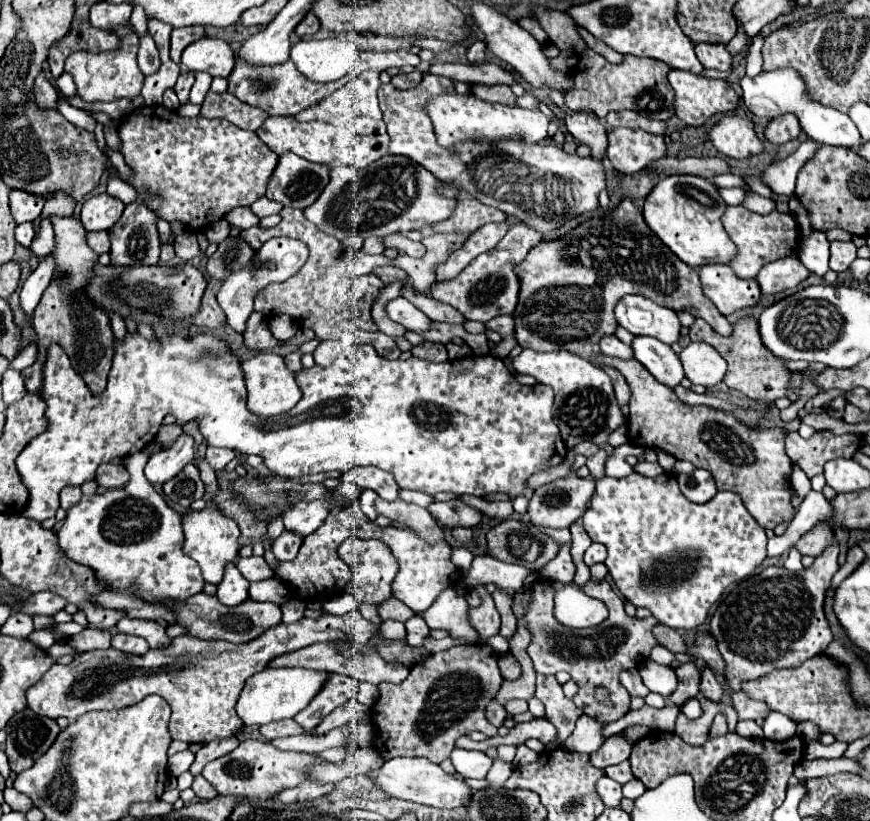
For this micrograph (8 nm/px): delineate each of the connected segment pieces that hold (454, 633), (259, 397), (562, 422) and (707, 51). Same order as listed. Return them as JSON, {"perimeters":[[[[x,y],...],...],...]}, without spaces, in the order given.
{"perimeters":[[[[459,585],[447,587],[439,595],[439,599],[423,613],[417,613],[425,619],[429,629],[445,629],[451,633],[451,637],[467,639],[469,643],[481,643],[481,637],[471,627],[467,619],[467,601],[465,601],[465,589]]],[[[261,353],[249,361],[243,361],[243,373],[245,373],[245,383],[247,383],[247,393],[249,393],[247,407],[257,415],[263,415],[263,417],[281,415],[285,411],[293,409],[297,405],[297,401],[303,397],[303,393],[295,381],[295,373],[285,367],[285,361],[281,355]]],[[[525,349],[519,357],[513,359],[513,367],[519,373],[531,375],[539,383],[549,385],[555,391],[557,401],[553,403],[553,419],[567,447],[573,447],[581,441],[591,441],[599,447],[607,447],[607,437],[625,423],[609,375],[589,361],[575,357],[563,349],[551,353]]],[[[699,43],[695,47],[697,59],[705,69],[717,69],[717,71],[729,71],[733,57],[723,45],[709,45],[709,43]]]]}

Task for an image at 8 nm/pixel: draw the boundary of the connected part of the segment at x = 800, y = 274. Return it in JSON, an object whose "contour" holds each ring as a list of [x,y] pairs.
{"contour":[[[797,255],[767,263],[759,275],[757,275],[757,283],[761,287],[763,293],[781,293],[785,289],[797,287],[801,281],[805,281],[809,277],[809,271],[803,267],[803,263],[797,259]]]}

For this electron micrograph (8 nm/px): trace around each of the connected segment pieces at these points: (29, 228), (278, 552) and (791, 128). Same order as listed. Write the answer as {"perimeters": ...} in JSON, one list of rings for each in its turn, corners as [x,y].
{"perimeters":[[[[21,223],[21,225],[17,225],[17,229],[15,229],[15,241],[17,241],[21,247],[25,247],[25,249],[31,247],[33,235],[35,235],[35,231],[33,231],[33,225],[31,225],[31,223]]],[[[283,531],[283,535],[279,535],[273,545],[271,545],[271,551],[273,555],[279,559],[279,561],[293,561],[299,553],[299,547],[303,543],[303,537],[299,535],[293,535],[289,531]]],[[[783,115],[779,119],[771,119],[769,125],[765,127],[765,139],[775,145],[797,139],[799,133],[801,133],[801,127],[795,115]]]]}

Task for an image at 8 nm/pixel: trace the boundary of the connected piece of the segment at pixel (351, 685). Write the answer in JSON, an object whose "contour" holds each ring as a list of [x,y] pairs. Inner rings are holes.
{"contour":[[[331,673],[321,693],[311,701],[307,709],[303,709],[299,715],[295,715],[295,721],[305,729],[311,731],[311,727],[317,727],[325,715],[329,715],[333,709],[343,705],[347,699],[353,699],[357,695],[357,681],[347,675],[335,675]]]}

